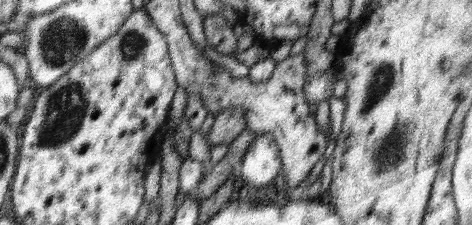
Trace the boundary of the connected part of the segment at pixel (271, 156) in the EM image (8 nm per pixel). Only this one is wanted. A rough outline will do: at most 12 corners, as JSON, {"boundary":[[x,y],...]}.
{"boundary":[[256,133],[239,175],[266,188],[283,168],[271,133]]}

